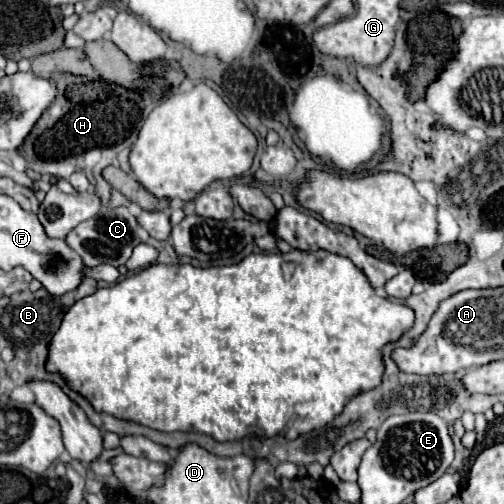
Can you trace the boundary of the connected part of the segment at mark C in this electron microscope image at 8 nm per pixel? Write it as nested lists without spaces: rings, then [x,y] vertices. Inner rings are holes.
[[[126,206],[104,208],[98,216],[82,222],[66,236],[66,242],[70,244],[70,248],[74,248],[84,258],[86,268],[92,268],[98,264],[122,266],[132,256],[132,250],[138,244],[146,244],[148,240],[150,240],[148,232],[144,232],[144,228],[140,228],[138,218]]]

